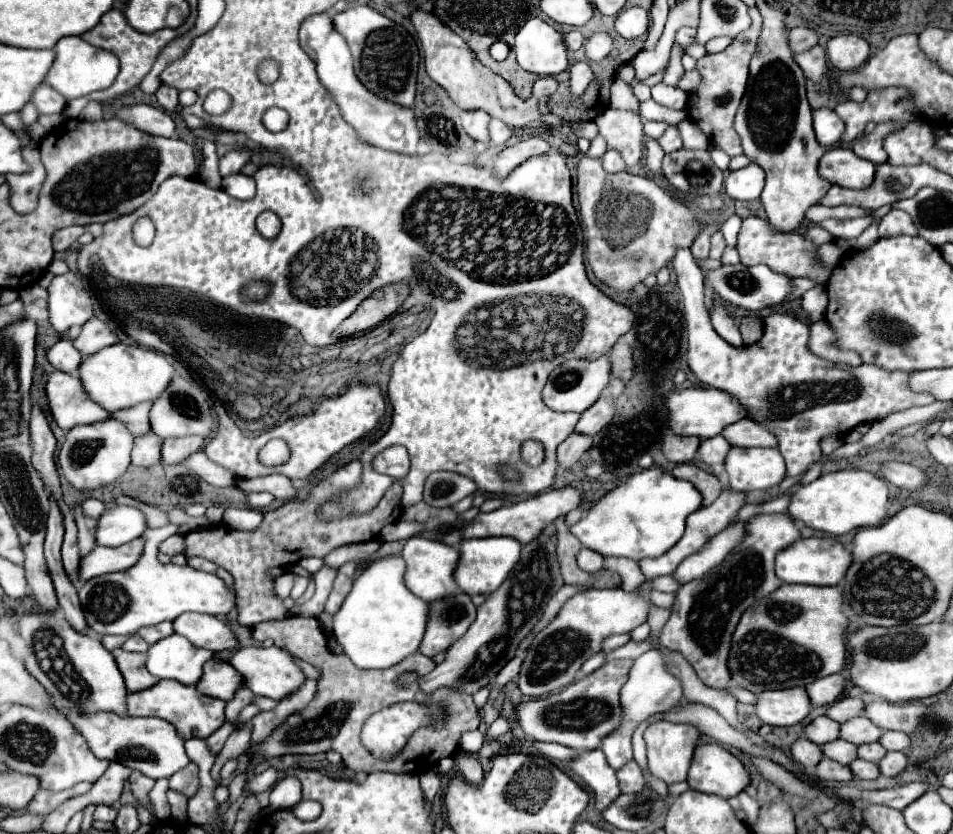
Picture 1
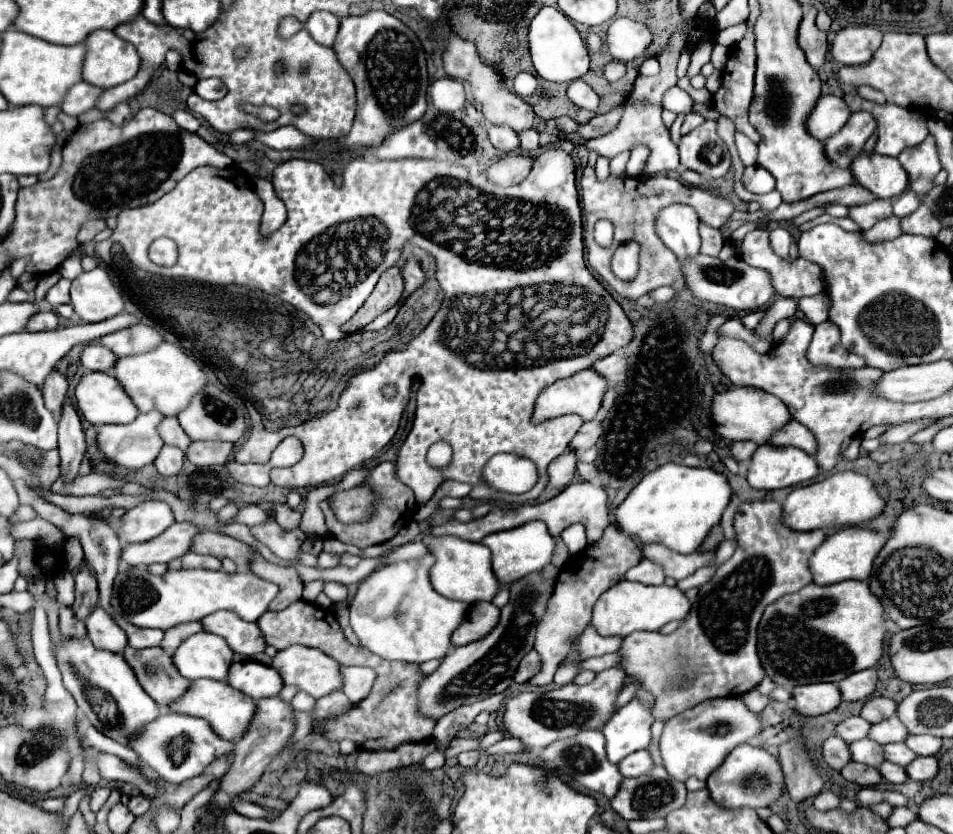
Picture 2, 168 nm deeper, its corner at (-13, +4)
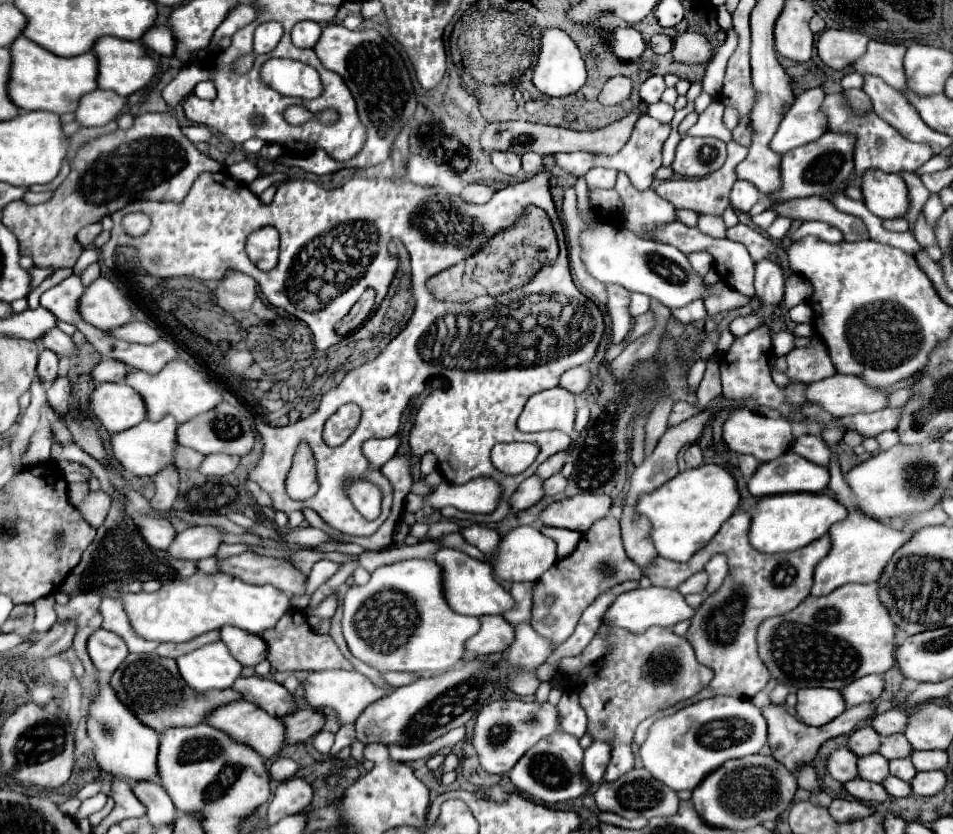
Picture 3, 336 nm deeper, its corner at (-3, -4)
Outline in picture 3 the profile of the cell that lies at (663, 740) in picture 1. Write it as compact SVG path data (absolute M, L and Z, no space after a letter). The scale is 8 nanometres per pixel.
M712 697L712 699L702 699L694 705L688 705L670 717L662 717L662 719L654 721L654 725L648 731L648 739L640 747L640 757L642 757L644 767L670 789L674 789L674 791L690 789L692 791L694 787L698 787L702 783L702 779L706 775L710 775L714 769L718 769L724 761L754 755L764 745L766 745L766 721L764 721L760 709L756 709L746 699Z

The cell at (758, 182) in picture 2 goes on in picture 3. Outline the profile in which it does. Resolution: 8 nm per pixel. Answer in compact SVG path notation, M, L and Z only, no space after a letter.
M736 181L730 191L730 205L740 211L750 211L754 203L760 201L760 191L750 185L750 181Z

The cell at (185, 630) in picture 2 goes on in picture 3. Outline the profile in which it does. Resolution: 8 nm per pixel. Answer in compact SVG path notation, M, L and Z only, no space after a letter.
M210 631L210 633L198 635L198 637L190 639L190 641L184 641L184 643L160 643L156 653L162 655L162 657L176 659L176 657L180 657L180 655L184 655L188 651L194 651L194 649L198 649L198 647L210 643L210 641L216 641L216 639L218 639L218 631Z

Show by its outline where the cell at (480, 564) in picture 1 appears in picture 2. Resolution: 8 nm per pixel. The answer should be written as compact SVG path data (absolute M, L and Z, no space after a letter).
M544 521L524 523L520 525L520 529L512 529L508 533L492 533L484 537L482 543L492 551L492 567L502 585L514 583L530 573L542 571L552 561L554 547L556 547L556 539L548 533L548 527L544 525Z

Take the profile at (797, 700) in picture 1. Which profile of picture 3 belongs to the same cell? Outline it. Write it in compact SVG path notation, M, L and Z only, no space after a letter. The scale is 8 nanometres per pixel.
M798 689L796 697L796 717L814 727L832 721L846 709L844 699L836 689Z

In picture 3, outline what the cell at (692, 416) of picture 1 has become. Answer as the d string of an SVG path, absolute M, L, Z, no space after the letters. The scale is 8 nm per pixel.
M746 407L734 409L730 413L730 417L726 419L726 423L722 427L722 437L724 437L726 445L732 451L744 453L744 455L752 455L760 463L766 463L766 461L772 461L772 459L780 457L790 447L790 443L794 441L794 435L792 435L792 429L790 429L790 421L788 419L782 419L782 417L772 419L772 417L754 413L750 409L746 409Z

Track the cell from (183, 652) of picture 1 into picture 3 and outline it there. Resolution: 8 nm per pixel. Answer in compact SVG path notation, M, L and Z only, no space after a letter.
M214 641L176 659L182 679L196 691L228 689L242 671L242 665L228 653L222 641Z

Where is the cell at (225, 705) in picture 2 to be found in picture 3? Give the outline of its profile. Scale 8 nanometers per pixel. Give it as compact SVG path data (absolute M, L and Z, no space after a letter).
M234 701L230 705L220 705L218 709L210 711L204 719L208 725L214 725L214 729L222 729L224 733L230 733L230 737L234 737L238 743L250 745L256 753L260 753L264 759L274 757L276 753L280 753L282 749L282 741L284 741L284 725L278 717L268 715L266 711L262 711L260 707L248 703L248 701Z

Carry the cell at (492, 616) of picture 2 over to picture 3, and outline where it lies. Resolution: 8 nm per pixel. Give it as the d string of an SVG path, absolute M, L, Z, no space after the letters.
M480 617L480 631L466 641L466 653L504 653L514 641L514 627L504 617Z

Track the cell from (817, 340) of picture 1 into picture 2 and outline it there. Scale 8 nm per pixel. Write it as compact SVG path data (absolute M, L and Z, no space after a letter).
M828 321L816 325L816 331L814 331L814 337L808 347L806 357L812 365L826 365L826 367L834 367L834 369L860 369L860 367L864 367L862 357L848 353L840 345L840 331Z

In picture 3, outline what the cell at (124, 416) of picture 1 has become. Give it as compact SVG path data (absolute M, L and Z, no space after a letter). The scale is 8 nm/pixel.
M178 445L178 449L174 449L174 467L184 467L184 469L198 469L198 465L202 463L204 455L194 451L194 449L186 449L182 445Z

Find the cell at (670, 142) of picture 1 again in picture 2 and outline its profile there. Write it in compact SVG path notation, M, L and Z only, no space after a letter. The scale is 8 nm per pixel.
M688 113L686 115L686 121L684 121L684 125L682 125L682 135L686 135L686 133L690 133L692 129L696 129L698 125L702 125L706 119L702 117L702 115L698 115L698 113Z

